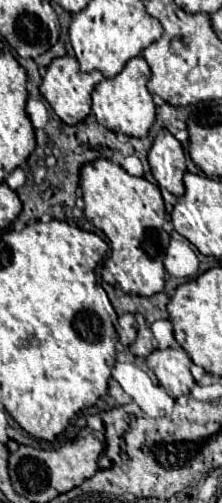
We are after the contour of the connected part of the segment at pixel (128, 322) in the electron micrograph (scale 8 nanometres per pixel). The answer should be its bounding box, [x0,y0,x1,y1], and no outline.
[118,313,137,346]

